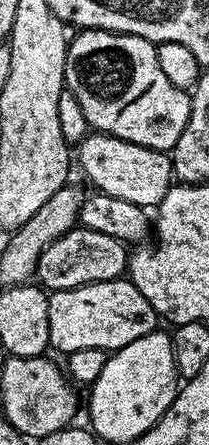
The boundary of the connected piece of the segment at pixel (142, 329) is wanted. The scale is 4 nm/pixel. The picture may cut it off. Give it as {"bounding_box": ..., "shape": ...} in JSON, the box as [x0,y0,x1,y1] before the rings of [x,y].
{"bounding_box":[49,277,160,356],"shape":[[[125,277],[93,282],[71,290],[56,290],[49,299],[50,346],[58,349],[62,356],[69,356],[80,349],[119,350],[132,344],[132,340],[151,334],[160,322],[152,304],[144,300],[140,288],[133,286]]]}

